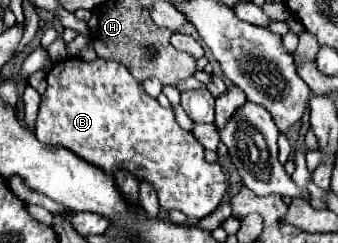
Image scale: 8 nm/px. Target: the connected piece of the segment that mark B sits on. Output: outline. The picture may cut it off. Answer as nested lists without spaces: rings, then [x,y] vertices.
[[[66,58],[50,68],[46,82],[48,88],[42,96],[34,128],[34,134],[40,142],[64,146],[88,164],[102,168],[102,172],[106,174],[126,170],[138,180],[150,182],[158,194],[160,206],[166,212],[180,210],[192,222],[198,222],[200,218],[208,216],[218,208],[228,190],[228,176],[224,174],[222,166],[208,164],[204,160],[204,146],[196,140],[196,136],[182,130],[174,118],[172,108],[162,108],[156,98],[148,96],[142,84],[134,80],[126,66],[102,58],[96,58],[92,62],[84,62],[80,58]]]

